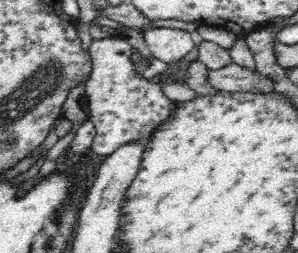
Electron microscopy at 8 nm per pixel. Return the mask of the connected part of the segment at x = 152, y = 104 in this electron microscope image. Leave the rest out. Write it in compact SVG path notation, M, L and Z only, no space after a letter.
M115 34L93 41L90 57L92 71L82 99L89 122L96 131L90 147L95 153L108 156L127 143L148 139L150 133L170 115L174 101L165 96L160 84L143 77L135 68L138 56L125 38Z

